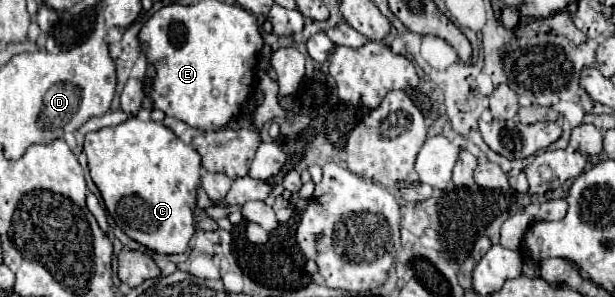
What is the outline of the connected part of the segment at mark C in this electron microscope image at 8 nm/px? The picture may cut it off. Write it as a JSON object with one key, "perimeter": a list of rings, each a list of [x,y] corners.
{"perimeter":[[[134,116],[118,126],[88,132],[84,152],[88,156],[90,176],[102,194],[106,210],[132,240],[158,254],[180,254],[186,250],[186,244],[194,234],[192,208],[196,206],[196,188],[200,184],[200,154],[192,146],[184,144],[164,124]]]}

